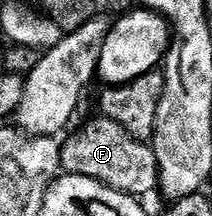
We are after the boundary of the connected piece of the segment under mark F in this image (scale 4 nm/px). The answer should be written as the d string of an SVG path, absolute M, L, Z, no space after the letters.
M99 117L96 123L79 131L61 147L61 167L68 175L84 175L103 183L113 190L123 191L134 197L144 197L160 186L159 162L154 146L142 139L133 139L117 121Z

